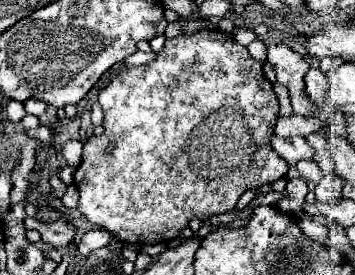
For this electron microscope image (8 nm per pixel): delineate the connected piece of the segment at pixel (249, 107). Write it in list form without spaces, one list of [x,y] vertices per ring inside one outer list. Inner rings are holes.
[[[199,30],[191,36],[165,40],[163,50],[151,64],[123,70],[99,94],[105,112],[103,128],[105,124],[107,128],[101,136],[91,136],[83,148],[83,162],[75,172],[75,186],[81,196],[77,210],[91,224],[109,230],[119,242],[145,246],[175,240],[191,218],[231,212],[243,192],[273,184],[289,170],[289,164],[269,148],[279,102],[271,82],[261,74],[263,64],[253,60],[247,48],[233,38],[211,38],[211,34],[225,32]],[[109,142],[113,142],[111,152],[107,152]]]

